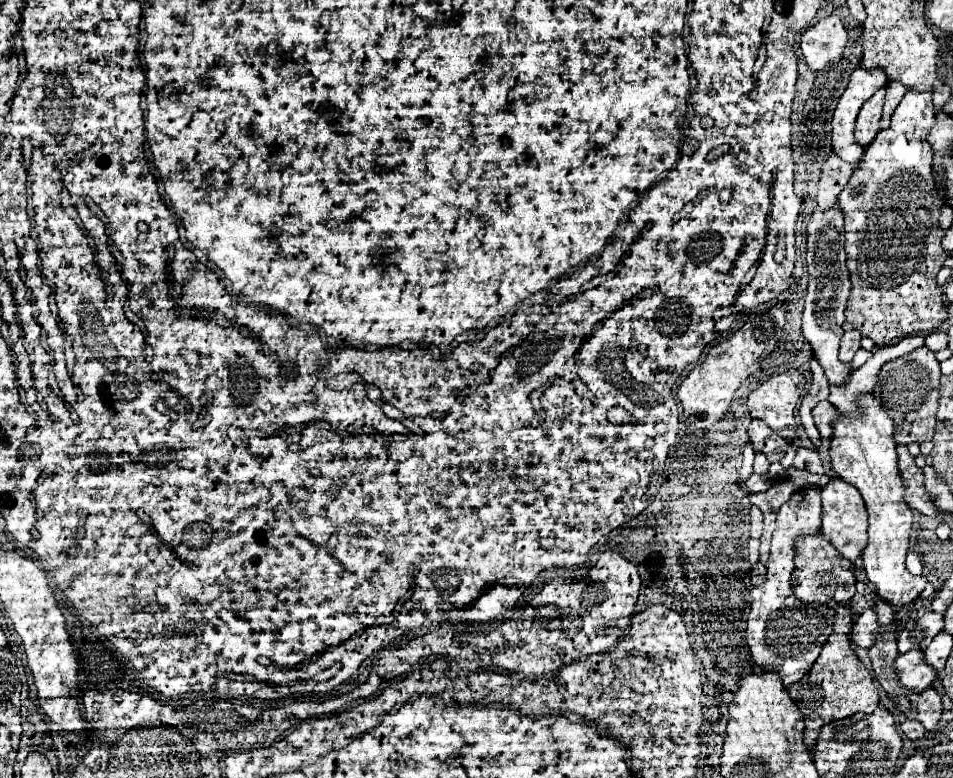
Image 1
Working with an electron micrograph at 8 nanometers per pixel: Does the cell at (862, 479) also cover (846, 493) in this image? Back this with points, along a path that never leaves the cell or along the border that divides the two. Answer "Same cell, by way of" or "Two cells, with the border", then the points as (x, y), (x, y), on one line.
Two cells, with the border (839, 477), (844, 482), (848, 482), (848, 484), (852, 484), (854, 488), (858, 489), (868, 511), (868, 541), (861, 556)

